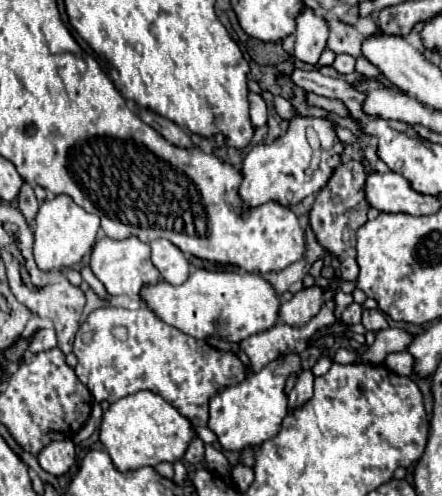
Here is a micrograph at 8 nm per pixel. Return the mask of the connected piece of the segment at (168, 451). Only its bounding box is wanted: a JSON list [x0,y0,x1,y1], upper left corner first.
[100,391,196,471]

